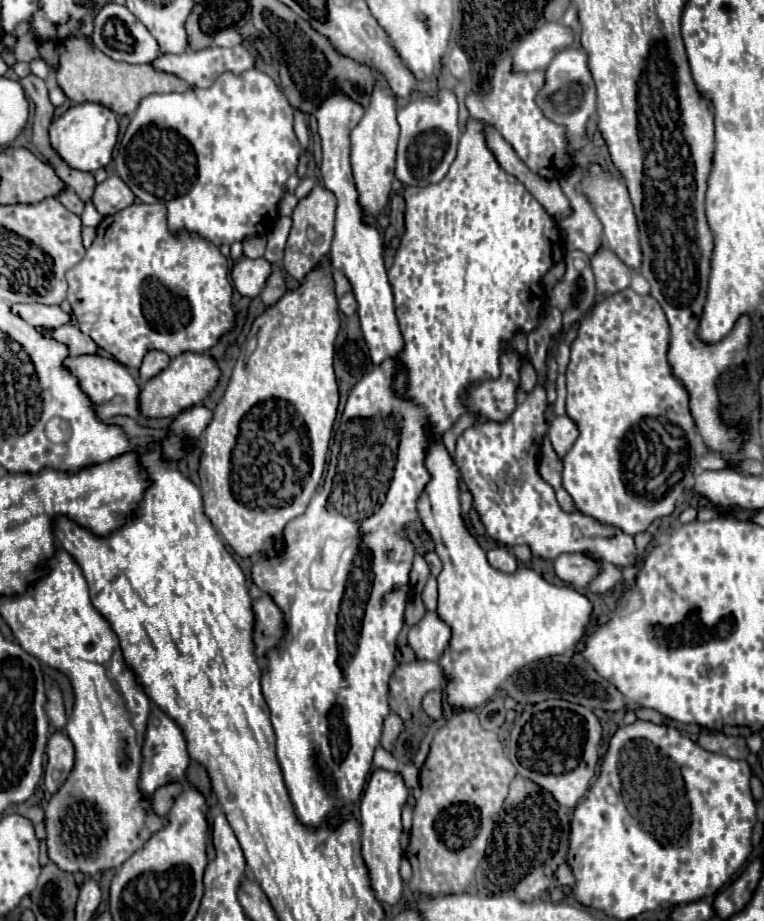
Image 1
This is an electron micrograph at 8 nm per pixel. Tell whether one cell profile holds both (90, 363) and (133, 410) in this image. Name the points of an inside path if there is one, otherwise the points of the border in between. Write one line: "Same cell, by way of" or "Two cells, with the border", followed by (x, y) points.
Same cell, by way of (129, 396)

